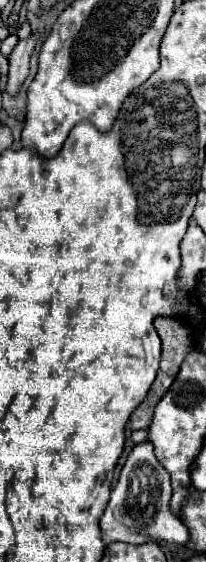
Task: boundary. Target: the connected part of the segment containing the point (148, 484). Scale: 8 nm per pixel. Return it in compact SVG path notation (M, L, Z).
M150 441L136 443L120 471L118 483L112 489L108 507L100 519L100 529L104 543L112 541L124 541L124 543L146 543L146 541L170 541L186 545L190 541L190 533L186 525L180 521L180 517L174 517L170 513L170 475L158 463L154 455L154 447Z

